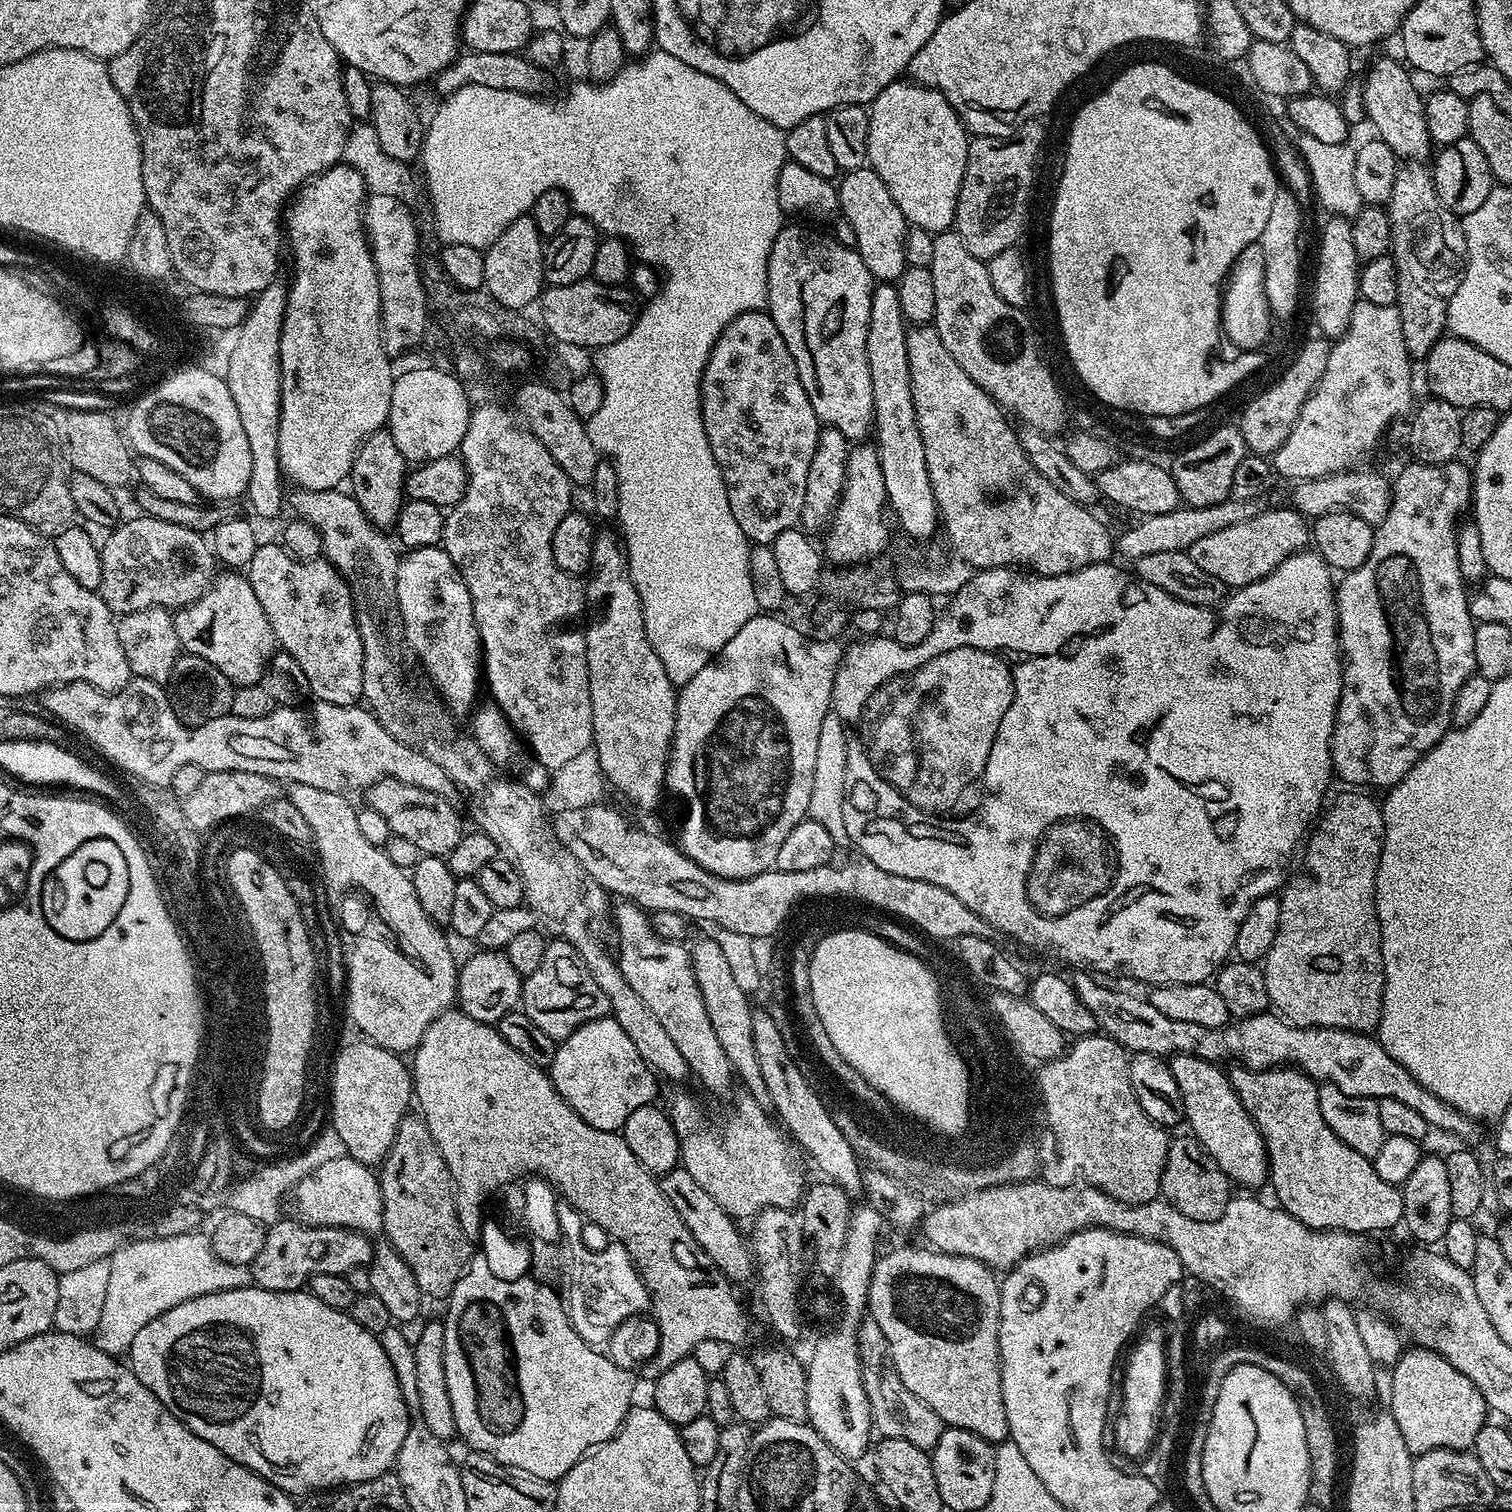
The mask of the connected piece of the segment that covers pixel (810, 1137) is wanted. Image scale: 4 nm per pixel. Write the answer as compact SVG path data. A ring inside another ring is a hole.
M756 1014L753 1015L752 1021L754 1022L754 1050L758 1050L758 1066L762 1066L762 1078L772 1099L771 1107L776 1108L775 1115L779 1123L799 1147L800 1144L804 1147L805 1154L816 1163L816 1168L824 1175L821 1177L825 1181L837 1184L849 1198L861 1195L864 1186L862 1161L854 1154L854 1150L850 1148L838 1127L834 1126L834 1121L826 1112L826 1107L822 1106L821 1099L802 1076L797 1057L790 1054L783 1042L782 1034L779 1033L775 1015Z

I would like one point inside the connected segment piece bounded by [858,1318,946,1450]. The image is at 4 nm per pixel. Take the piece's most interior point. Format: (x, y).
(896, 1413)

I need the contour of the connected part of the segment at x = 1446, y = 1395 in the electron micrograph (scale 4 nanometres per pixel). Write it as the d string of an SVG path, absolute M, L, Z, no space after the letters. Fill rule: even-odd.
M1412 1346L1399 1362L1390 1369L1392 1394L1390 1411L1402 1438L1406 1438L1408 1451L1413 1454L1429 1452L1435 1448L1449 1448L1467 1452L1475 1445L1478 1430L1486 1423L1490 1409L1482 1394L1445 1356L1431 1352L1429 1348Z

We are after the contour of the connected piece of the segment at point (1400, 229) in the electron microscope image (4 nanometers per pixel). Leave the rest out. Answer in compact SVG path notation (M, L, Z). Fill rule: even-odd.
M1404 162L1397 167L1394 190L1386 211L1392 224L1390 256L1395 261L1396 307L1402 318L1402 338L1413 361L1423 361L1445 335L1448 303L1458 290L1468 251L1463 223L1442 202L1432 183L1432 173L1420 162Z

